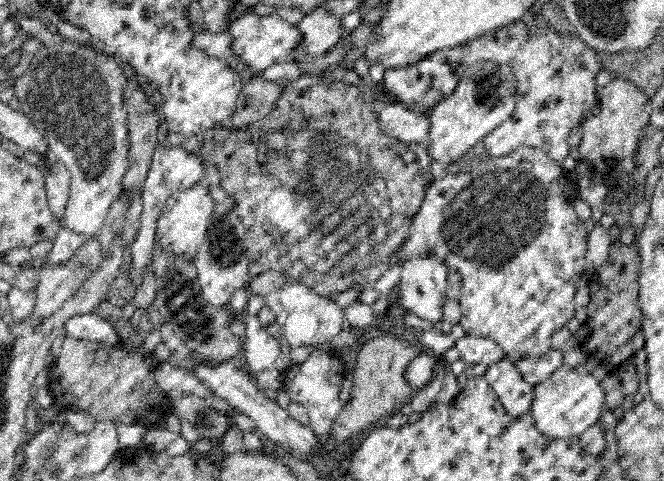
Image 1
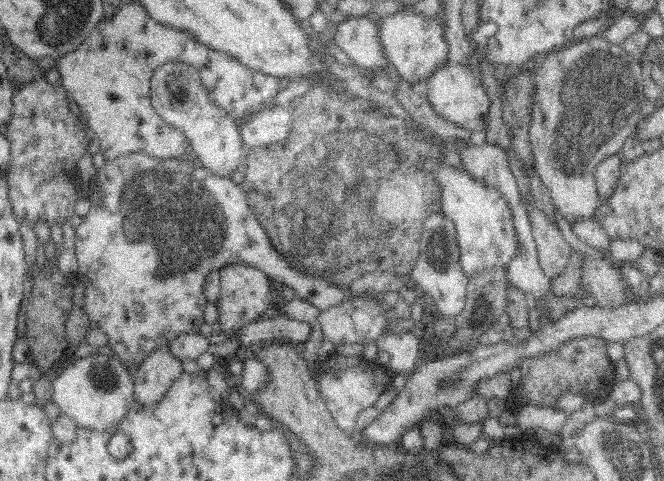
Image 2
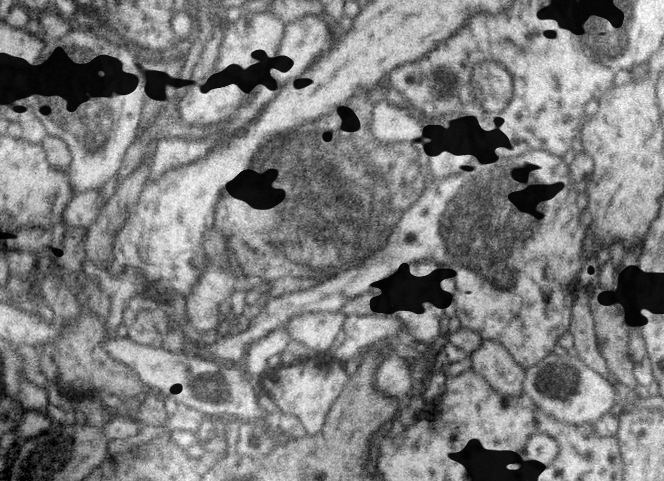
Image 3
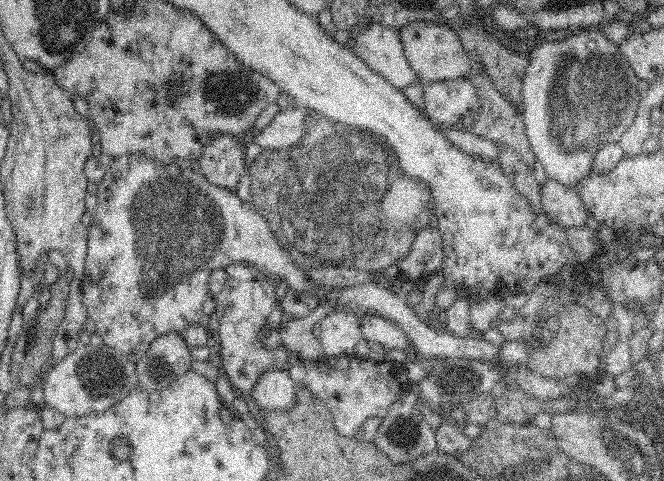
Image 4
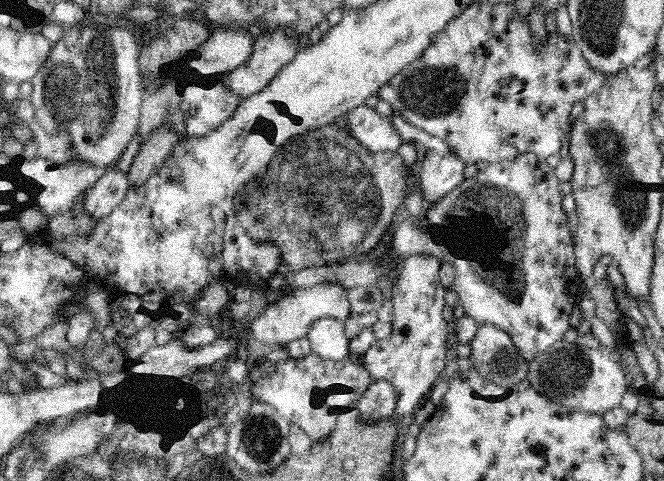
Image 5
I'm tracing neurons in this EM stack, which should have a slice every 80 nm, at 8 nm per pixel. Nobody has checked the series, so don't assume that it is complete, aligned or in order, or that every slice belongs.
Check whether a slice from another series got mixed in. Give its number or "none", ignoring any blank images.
none

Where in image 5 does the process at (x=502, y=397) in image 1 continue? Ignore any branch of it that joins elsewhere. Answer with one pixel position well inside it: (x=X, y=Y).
(x=493, y=353)

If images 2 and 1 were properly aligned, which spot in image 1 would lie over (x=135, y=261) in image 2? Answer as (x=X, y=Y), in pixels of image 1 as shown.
(x=528, y=261)

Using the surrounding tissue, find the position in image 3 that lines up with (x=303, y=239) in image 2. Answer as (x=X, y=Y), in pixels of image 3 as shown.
(x=357, y=240)

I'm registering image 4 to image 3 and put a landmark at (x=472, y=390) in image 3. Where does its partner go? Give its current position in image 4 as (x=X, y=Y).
(x=186, y=391)

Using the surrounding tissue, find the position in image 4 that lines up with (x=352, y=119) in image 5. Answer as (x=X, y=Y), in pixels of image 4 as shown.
(x=311, y=119)

